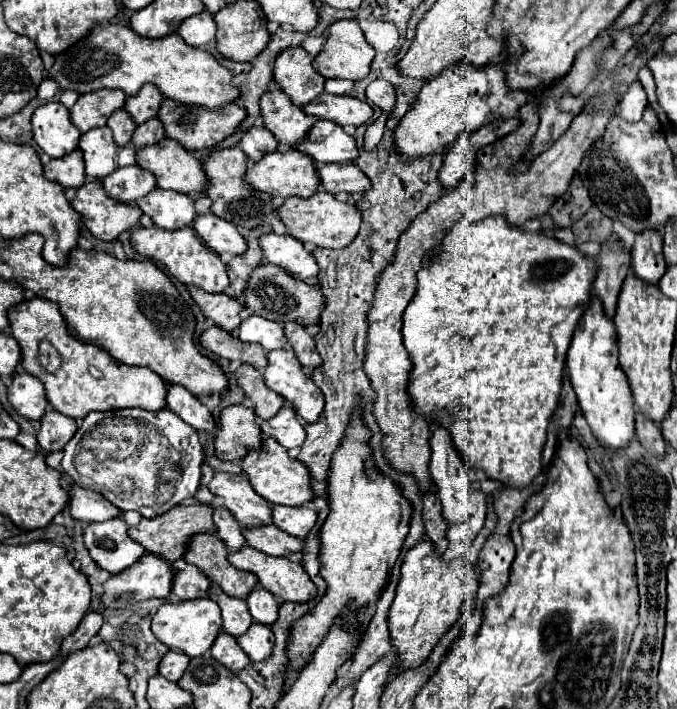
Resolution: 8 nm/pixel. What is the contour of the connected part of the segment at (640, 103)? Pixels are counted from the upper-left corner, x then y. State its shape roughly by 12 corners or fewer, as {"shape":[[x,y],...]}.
{"shape":[[635,80],[621,100],[621,118],[639,122],[647,94]]}

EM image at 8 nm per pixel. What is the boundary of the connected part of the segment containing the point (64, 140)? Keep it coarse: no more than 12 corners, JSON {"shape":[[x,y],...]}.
{"shape":[[61,102],[33,112],[33,140],[49,158],[73,152],[81,132]]}

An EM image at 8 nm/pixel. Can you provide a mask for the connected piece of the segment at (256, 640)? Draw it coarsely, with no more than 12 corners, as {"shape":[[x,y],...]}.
{"shape":[[253,622],[237,644],[253,662],[269,658],[273,632]]}

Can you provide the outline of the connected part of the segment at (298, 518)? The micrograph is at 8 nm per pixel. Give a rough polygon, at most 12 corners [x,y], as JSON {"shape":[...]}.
{"shape":[[273,506],[273,524],[295,538],[305,538],[317,512]]}

